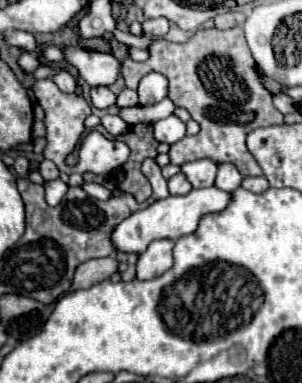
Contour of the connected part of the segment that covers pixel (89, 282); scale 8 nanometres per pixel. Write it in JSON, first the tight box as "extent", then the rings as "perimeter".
{"extent":[72,257,118,289],"perimeter":[[[106,257],[106,259],[90,259],[86,263],[80,263],[76,273],[74,273],[74,281],[72,281],[72,289],[88,289],[104,279],[108,279],[112,273],[116,273],[118,261],[116,257]]]}

